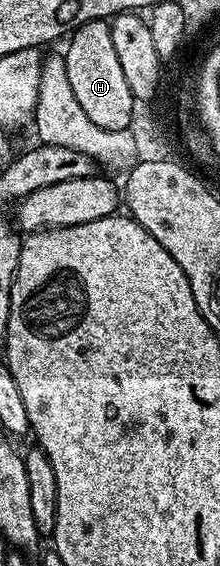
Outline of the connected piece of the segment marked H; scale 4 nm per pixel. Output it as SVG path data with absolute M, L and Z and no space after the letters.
M104 19L89 21L73 31L68 42L63 57L75 100L79 101L87 117L102 130L128 130L137 101L124 79L108 23Z

